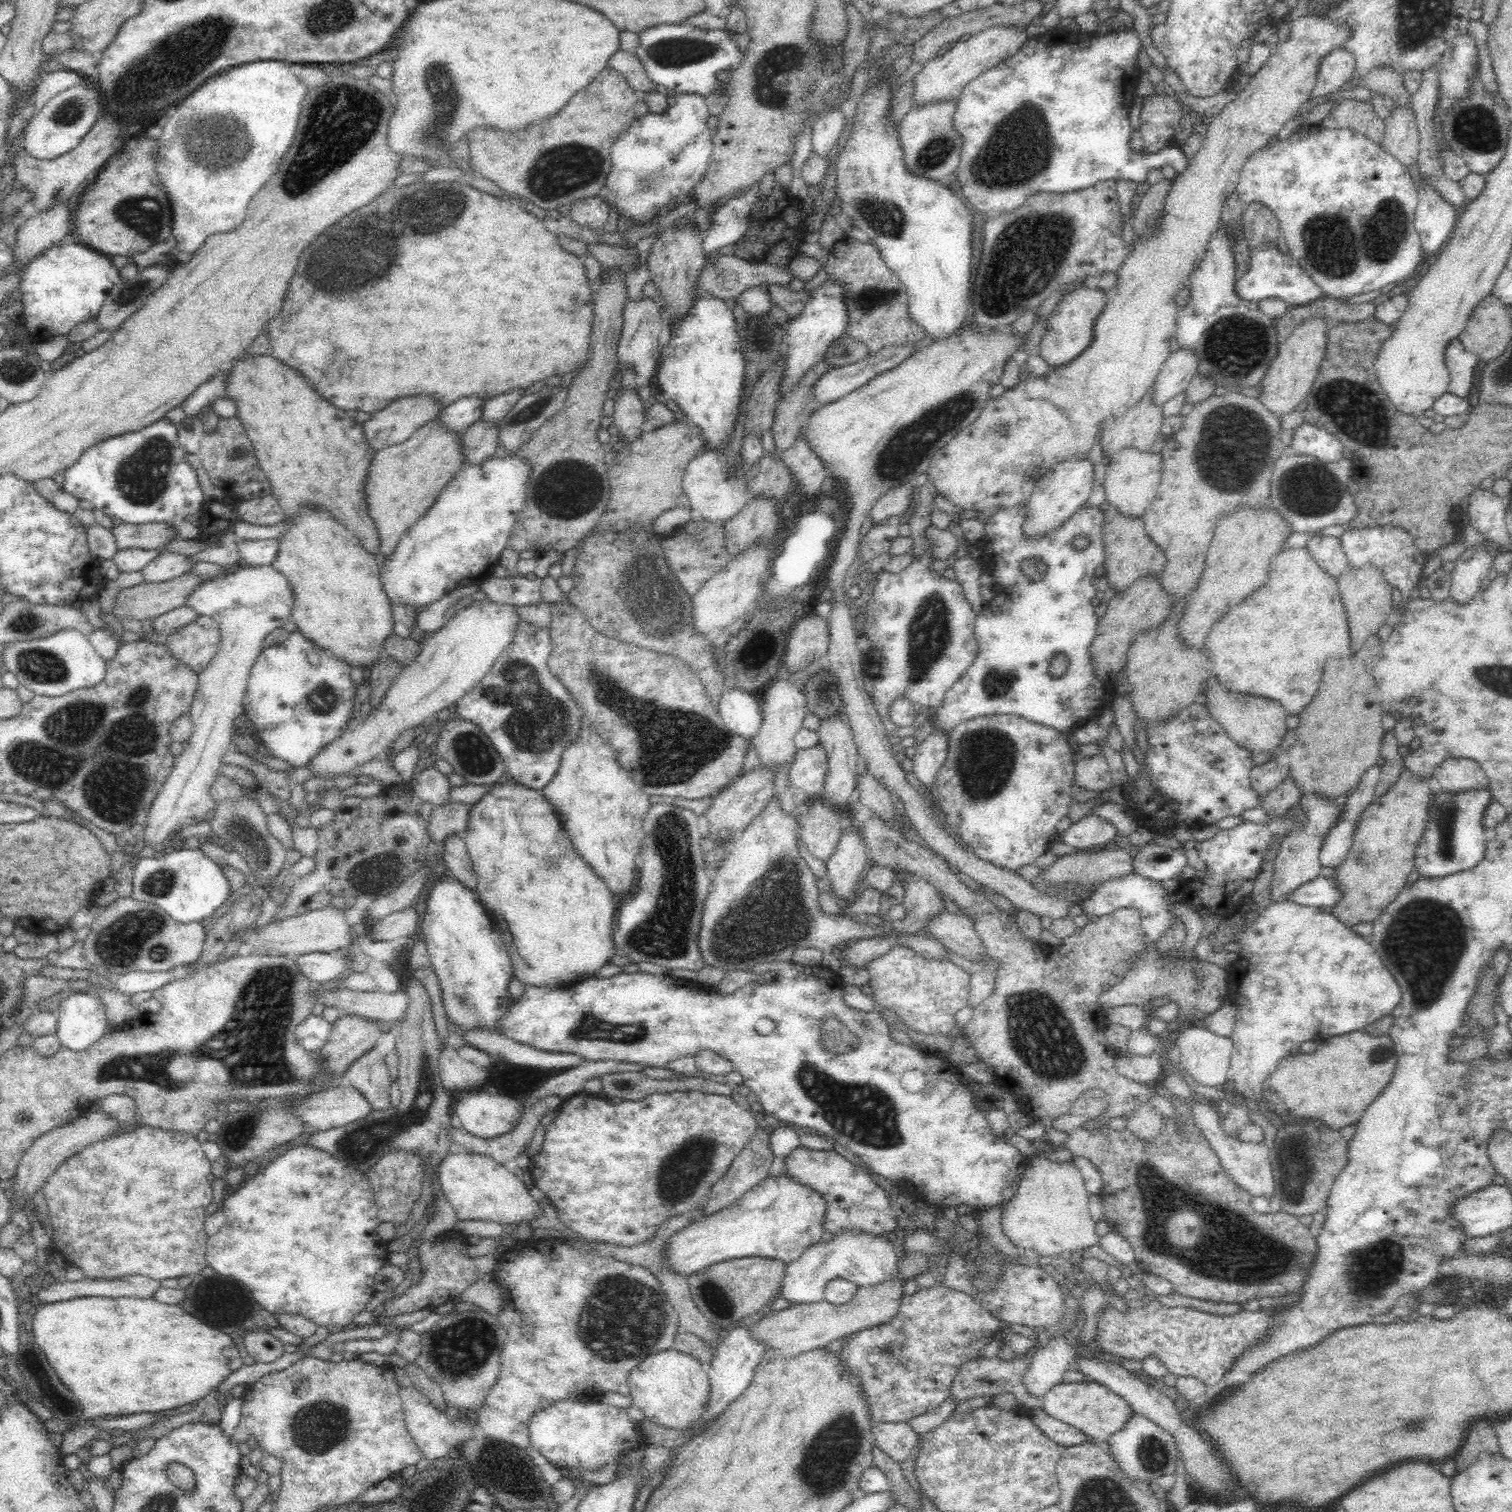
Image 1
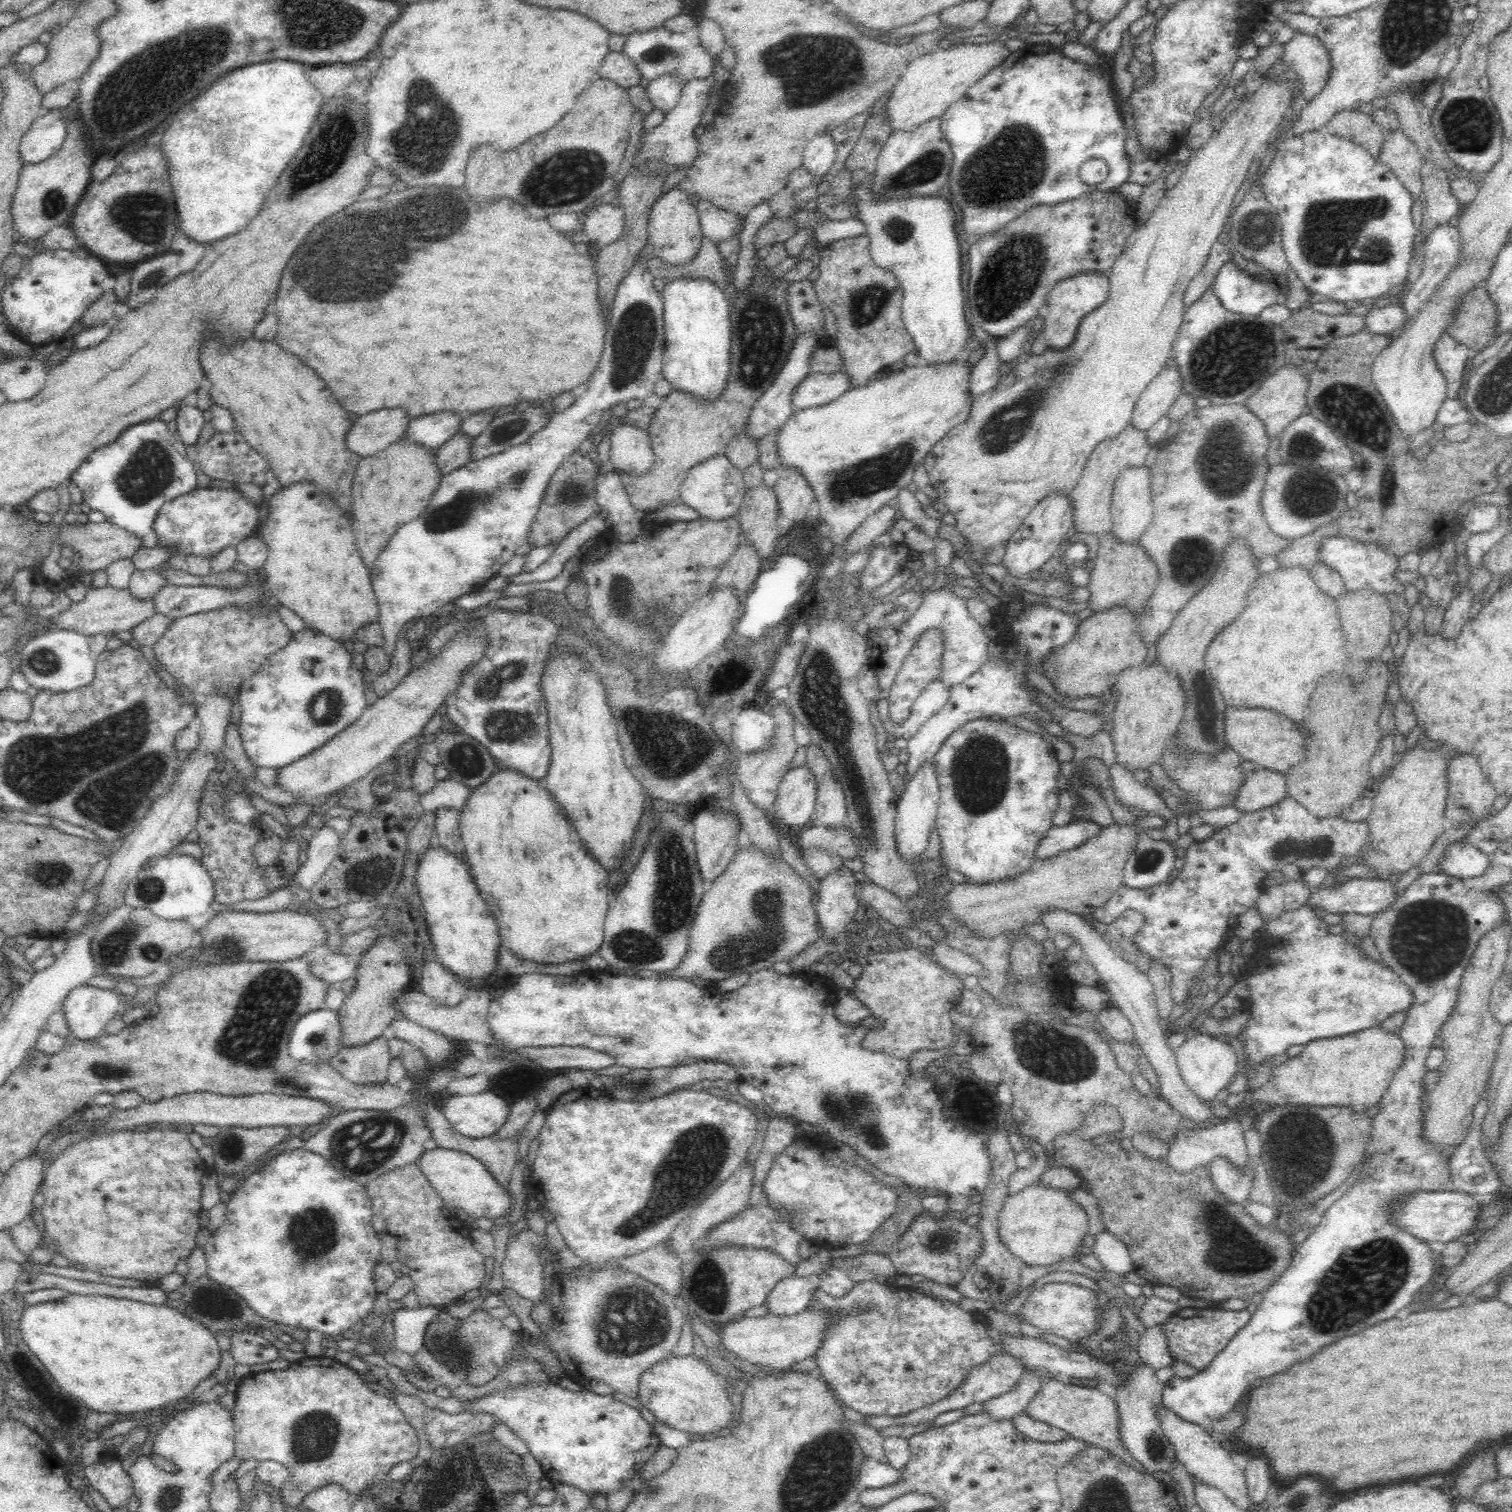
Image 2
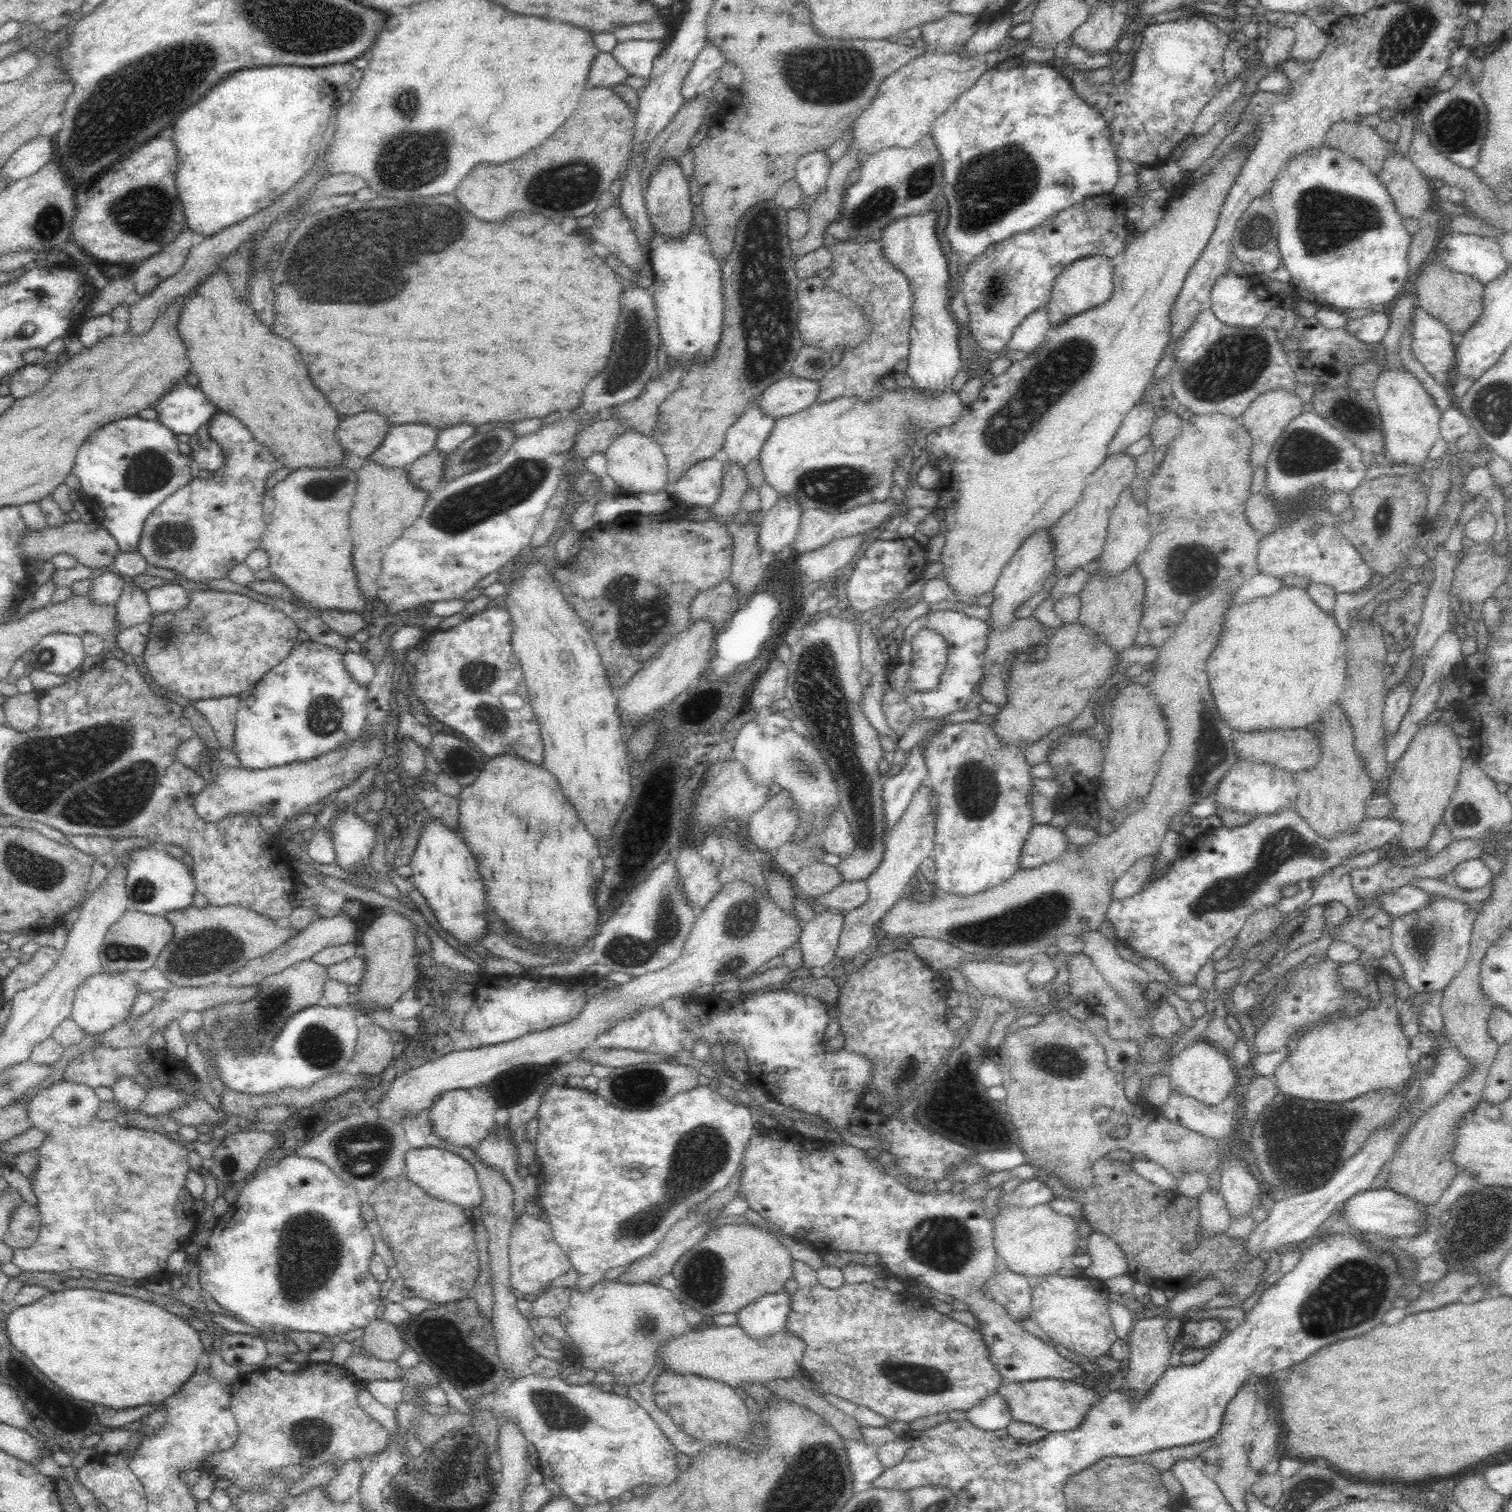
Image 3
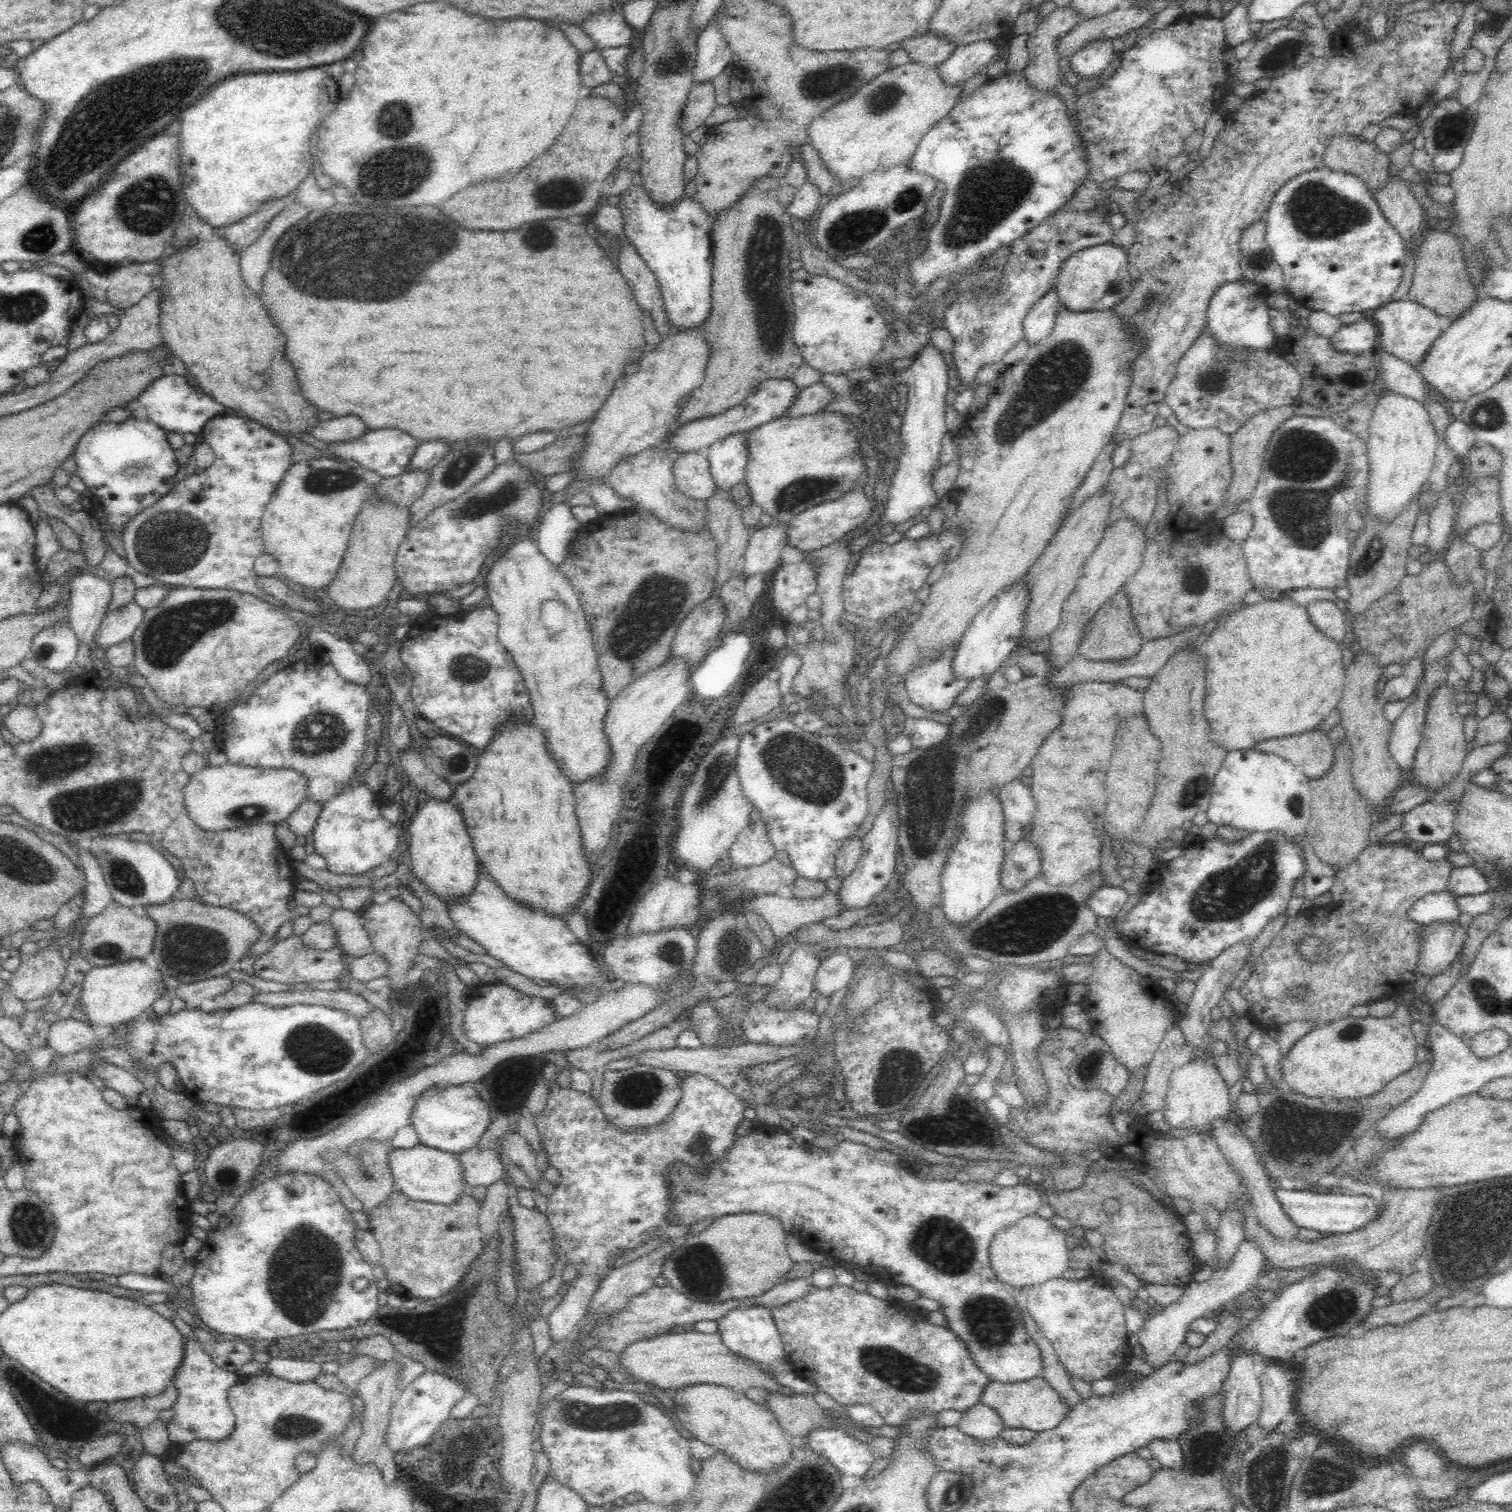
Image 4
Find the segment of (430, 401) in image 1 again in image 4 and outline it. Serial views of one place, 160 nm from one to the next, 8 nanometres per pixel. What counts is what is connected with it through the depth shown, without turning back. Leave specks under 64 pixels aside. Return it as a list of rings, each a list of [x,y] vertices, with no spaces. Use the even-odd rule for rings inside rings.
[[[342,416],[342,418],[324,420],[311,428],[312,436],[326,443],[353,441],[368,431],[364,422],[356,416]]]

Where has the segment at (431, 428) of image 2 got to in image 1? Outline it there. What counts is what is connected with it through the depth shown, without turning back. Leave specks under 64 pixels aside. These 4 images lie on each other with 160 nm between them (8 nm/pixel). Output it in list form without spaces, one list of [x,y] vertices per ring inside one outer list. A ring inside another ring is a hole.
[[[465,397],[449,406],[444,407],[437,414],[437,422],[443,424],[447,430],[462,432],[465,428],[481,420],[482,408],[486,406],[486,401],[480,397]]]

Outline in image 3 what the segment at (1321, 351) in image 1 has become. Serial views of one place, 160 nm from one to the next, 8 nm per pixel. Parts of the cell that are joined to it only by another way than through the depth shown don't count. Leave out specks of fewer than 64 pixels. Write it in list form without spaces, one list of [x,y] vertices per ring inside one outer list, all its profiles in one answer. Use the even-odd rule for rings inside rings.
[[[1275,389],[1257,397],[1251,406],[1241,414],[1240,423],[1249,432],[1252,439],[1249,457],[1254,470],[1265,466],[1276,439],[1281,435],[1284,427],[1292,422],[1293,418],[1304,412],[1304,405],[1304,402],[1298,398],[1294,391]]]

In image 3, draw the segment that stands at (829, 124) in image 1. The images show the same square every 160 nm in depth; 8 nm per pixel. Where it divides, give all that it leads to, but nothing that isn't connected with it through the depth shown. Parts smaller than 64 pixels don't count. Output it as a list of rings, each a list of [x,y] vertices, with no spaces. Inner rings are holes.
[[[814,150],[802,156],[796,163],[794,177],[806,198],[812,198],[826,186],[832,163],[824,151]]]

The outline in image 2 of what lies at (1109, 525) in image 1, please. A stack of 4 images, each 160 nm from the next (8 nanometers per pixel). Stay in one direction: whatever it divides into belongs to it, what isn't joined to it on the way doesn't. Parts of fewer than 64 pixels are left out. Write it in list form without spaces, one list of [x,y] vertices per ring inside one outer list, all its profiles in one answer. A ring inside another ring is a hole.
[[[1110,530],[1108,531],[1099,539],[1097,557],[1088,566],[1090,580],[1086,587],[1090,593],[1089,607],[1096,612],[1112,606],[1125,606],[1139,615],[1157,585],[1159,572],[1156,563],[1152,562],[1139,543],[1126,545],[1122,541],[1116,541],[1116,537]]]

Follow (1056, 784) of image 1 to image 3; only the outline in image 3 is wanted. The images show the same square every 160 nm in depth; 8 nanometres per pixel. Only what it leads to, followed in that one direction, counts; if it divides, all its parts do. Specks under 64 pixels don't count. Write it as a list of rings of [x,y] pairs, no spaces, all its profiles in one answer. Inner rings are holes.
[[[963,721],[955,724],[948,723],[943,726],[943,729],[936,731],[934,736],[928,738],[926,746],[924,746],[924,761],[928,768],[927,782],[934,792],[934,803],[936,805],[937,819],[935,820],[935,845],[933,857],[935,860],[935,885],[939,893],[957,894],[960,898],[978,894],[978,892],[988,891],[993,887],[999,886],[1007,882],[1012,876],[1020,870],[1019,862],[1021,859],[1022,847],[1024,841],[1034,826],[1032,823],[1032,803],[1030,803],[1030,796],[1034,791],[1034,775],[1032,774],[1032,767],[1026,762],[1024,747],[1010,747],[1004,745],[1002,740],[994,735],[993,730],[989,724],[974,723],[973,721]]]

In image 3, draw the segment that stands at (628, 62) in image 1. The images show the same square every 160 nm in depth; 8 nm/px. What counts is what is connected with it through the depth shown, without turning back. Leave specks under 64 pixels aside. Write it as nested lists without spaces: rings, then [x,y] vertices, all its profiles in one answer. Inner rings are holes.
[[[600,51],[592,61],[587,76],[587,86],[611,88],[618,83],[624,83],[628,76],[628,72],[623,69],[623,66],[620,66],[620,63],[612,57],[611,53]]]

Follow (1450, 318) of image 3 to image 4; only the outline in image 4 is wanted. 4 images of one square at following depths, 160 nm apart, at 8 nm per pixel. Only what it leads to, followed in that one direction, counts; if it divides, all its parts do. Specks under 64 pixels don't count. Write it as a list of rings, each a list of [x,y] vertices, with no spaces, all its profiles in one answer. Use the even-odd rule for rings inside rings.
[[[1441,229],[1430,230],[1414,251],[1416,260],[1414,279],[1405,299],[1432,309],[1438,315],[1452,318],[1452,321],[1472,308],[1479,299],[1478,290],[1472,287],[1472,279],[1466,269],[1461,246],[1461,241],[1452,232]]]

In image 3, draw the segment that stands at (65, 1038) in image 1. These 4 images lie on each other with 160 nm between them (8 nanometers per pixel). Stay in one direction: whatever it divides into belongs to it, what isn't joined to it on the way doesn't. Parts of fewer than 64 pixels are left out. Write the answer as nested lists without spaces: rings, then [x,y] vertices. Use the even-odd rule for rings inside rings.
[[[133,972],[93,974],[75,992],[71,1019],[76,1022],[79,1028],[82,1028],[85,1034],[97,1035],[106,1032],[129,1016],[138,992],[140,992],[140,989],[136,989]]]

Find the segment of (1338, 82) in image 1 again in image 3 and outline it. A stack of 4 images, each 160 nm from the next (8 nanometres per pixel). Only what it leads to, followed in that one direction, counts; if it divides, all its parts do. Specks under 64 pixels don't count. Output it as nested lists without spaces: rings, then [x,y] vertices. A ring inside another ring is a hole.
[[[1304,15],[1297,16],[1292,29],[1296,35],[1296,42],[1290,50],[1290,60],[1297,60],[1297,63],[1308,64],[1316,62],[1321,52],[1328,46],[1328,35],[1314,23],[1312,17]]]

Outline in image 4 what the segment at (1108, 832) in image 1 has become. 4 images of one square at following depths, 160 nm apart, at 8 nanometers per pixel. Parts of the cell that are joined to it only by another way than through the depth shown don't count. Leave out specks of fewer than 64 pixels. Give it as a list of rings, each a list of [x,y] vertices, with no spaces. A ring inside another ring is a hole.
[[[1027,837],[1009,846],[1000,872],[1000,885],[1003,892],[1023,890],[1041,874],[1040,853],[1037,846]]]

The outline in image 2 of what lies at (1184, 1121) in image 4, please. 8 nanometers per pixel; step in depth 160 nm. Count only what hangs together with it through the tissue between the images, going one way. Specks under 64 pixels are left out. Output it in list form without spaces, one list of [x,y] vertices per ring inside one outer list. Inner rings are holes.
[[[1192,1032],[1178,1048],[1174,1049],[1179,1073],[1188,1088],[1202,1100],[1212,1100],[1227,1088],[1240,1069],[1240,1053],[1222,1038],[1206,1033]]]

